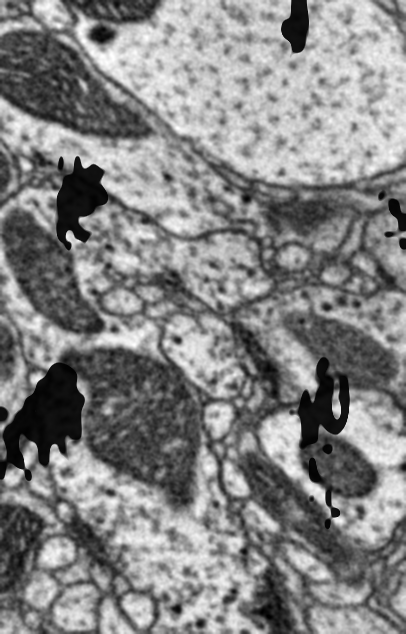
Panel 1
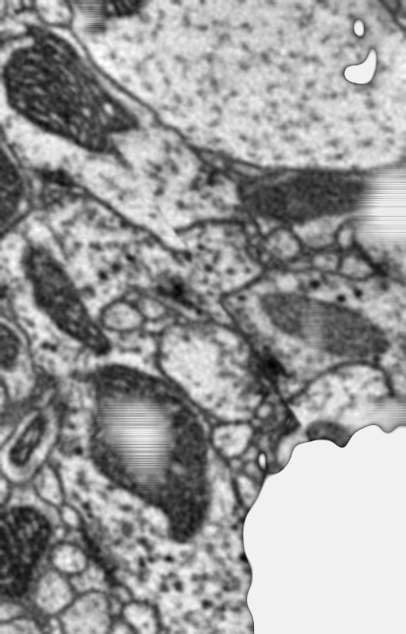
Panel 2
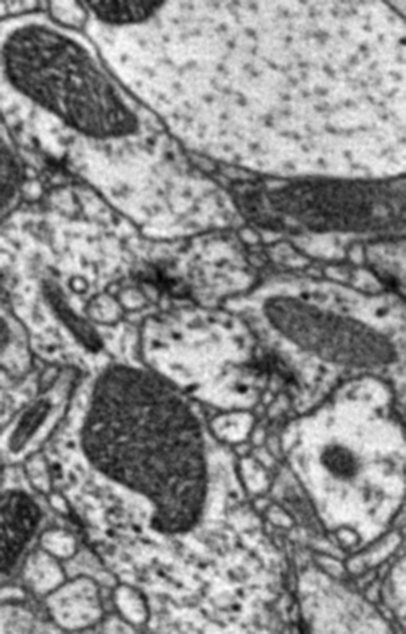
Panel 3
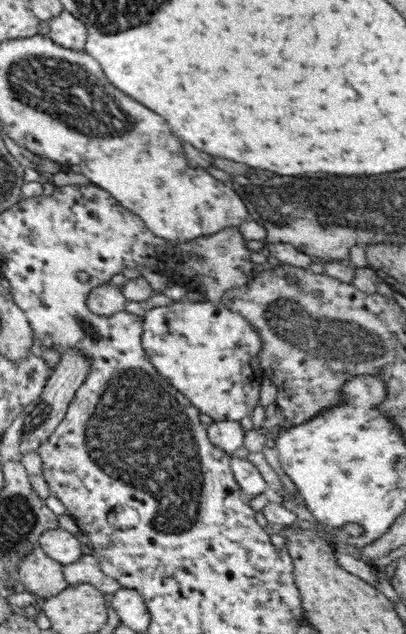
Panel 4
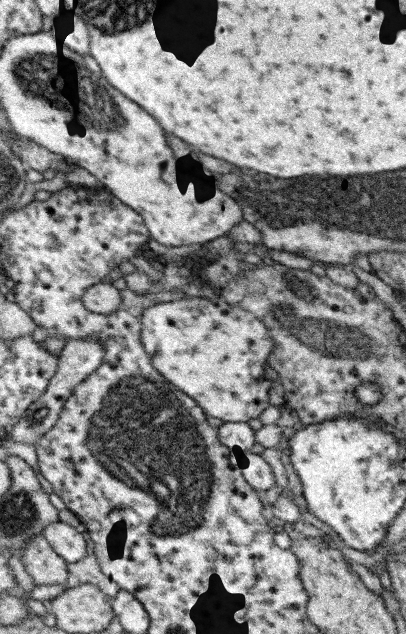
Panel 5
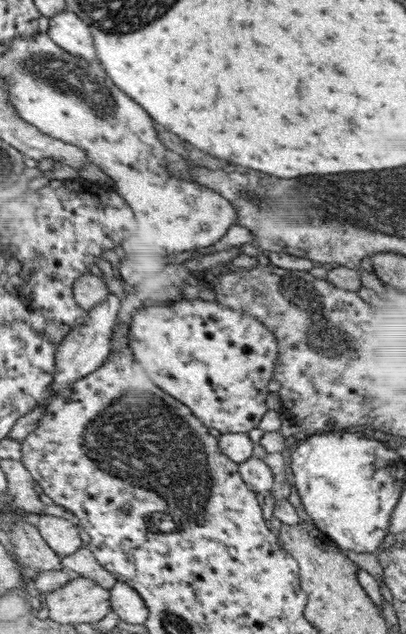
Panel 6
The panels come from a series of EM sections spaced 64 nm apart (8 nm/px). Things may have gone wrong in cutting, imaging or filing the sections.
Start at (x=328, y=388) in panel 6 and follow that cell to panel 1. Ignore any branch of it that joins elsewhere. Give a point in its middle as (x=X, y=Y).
(x=306, y=339)

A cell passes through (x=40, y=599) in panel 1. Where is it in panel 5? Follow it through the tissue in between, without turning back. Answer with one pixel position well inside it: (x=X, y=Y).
(x=43, y=565)

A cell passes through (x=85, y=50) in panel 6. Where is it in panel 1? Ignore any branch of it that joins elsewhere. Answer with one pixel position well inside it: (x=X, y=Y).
(x=46, y=8)

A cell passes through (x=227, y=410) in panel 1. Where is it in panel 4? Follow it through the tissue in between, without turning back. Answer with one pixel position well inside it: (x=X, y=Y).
(x=227, y=436)

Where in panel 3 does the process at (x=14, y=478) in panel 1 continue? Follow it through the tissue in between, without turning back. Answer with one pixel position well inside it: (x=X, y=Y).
(x=19, y=439)

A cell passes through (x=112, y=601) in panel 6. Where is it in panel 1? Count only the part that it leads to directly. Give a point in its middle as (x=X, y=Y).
(x=140, y=609)

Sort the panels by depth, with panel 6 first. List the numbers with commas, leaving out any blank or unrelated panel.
6, 5, 4, 3, 2, 1

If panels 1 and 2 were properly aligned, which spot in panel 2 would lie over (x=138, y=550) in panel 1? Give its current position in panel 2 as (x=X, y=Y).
(x=144, y=560)

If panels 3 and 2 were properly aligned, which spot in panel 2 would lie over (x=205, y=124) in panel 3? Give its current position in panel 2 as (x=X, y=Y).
(x=200, y=116)

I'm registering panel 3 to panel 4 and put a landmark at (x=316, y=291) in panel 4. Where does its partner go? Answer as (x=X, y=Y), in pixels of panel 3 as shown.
(x=318, y=292)

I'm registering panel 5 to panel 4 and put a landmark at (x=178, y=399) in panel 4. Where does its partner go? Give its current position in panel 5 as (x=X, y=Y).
(x=181, y=398)

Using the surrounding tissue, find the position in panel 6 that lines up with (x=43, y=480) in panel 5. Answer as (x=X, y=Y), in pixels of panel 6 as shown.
(x=32, y=481)

